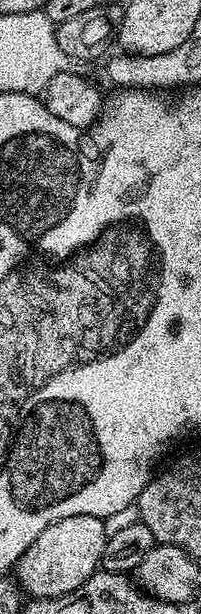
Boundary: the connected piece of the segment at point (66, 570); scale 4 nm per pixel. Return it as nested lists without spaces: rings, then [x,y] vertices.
[[[68,516],[53,522],[20,556],[16,567],[18,585],[30,598],[64,596],[84,584],[99,569],[106,550],[106,530],[96,516]]]

